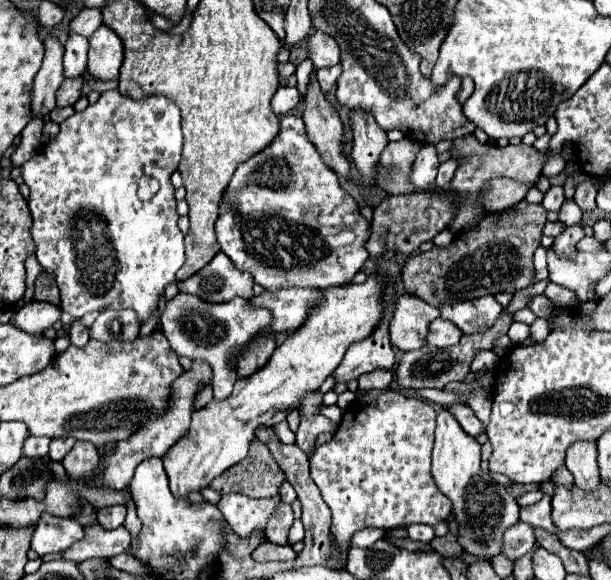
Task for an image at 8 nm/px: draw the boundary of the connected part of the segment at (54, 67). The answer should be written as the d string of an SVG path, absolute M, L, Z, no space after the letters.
M52 36L44 40L44 46L46 46L44 62L32 86L32 116L40 116L40 118L46 118L46 114L50 114L56 108L54 94L64 80L62 76L64 48Z

